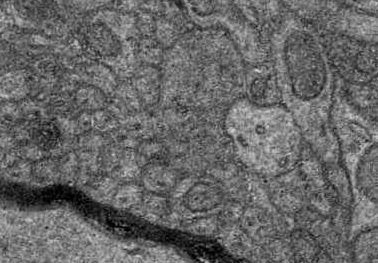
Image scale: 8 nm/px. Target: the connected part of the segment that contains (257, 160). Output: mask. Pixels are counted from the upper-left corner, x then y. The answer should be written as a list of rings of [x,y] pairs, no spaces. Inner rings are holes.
[[[242,96],[228,108],[224,130],[234,144],[234,160],[247,171],[270,179],[284,174],[297,165],[303,137],[290,111],[281,103],[258,106]]]

